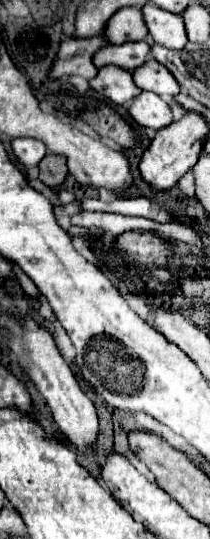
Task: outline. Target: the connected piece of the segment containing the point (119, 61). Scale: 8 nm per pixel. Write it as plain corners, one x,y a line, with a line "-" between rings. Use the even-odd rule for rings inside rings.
146,41
124,43
124,45
106,45
94,55
94,65
96,67
116,65
116,67
134,71
148,61
148,55
150,55
150,45

